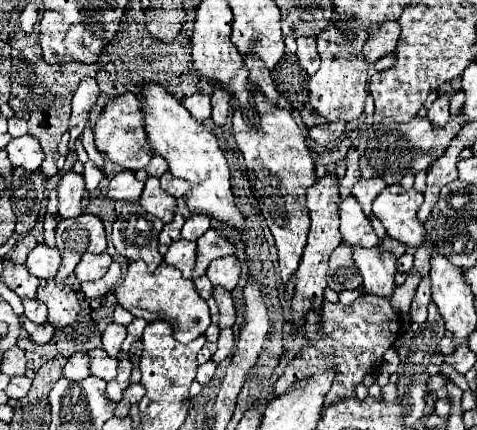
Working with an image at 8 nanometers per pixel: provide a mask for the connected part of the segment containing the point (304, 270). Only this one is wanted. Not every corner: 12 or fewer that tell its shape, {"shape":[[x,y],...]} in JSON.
{"shape":[[339,181],[307,189],[311,229],[295,273],[293,321],[319,311],[327,261],[343,243]]}

